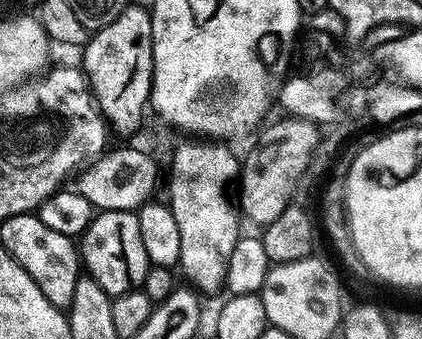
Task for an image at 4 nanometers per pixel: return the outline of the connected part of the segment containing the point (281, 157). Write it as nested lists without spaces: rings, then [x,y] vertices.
[[[289,116],[281,119],[281,122],[276,122],[273,126],[263,127],[265,130],[261,132],[256,147],[248,155],[243,155],[242,169],[238,175],[239,213],[245,219],[248,217],[258,228],[269,226],[293,201],[295,184],[306,172],[310,158],[322,137],[317,123]]]

